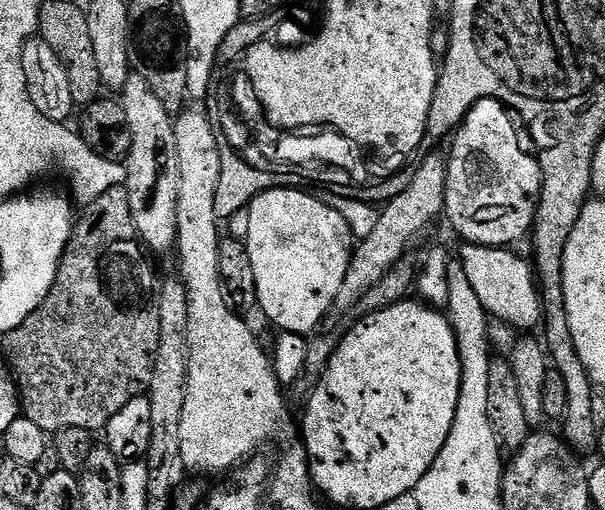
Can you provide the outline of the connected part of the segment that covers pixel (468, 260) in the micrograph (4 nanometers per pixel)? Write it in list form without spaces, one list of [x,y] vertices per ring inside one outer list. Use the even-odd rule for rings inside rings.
[[[468,243],[462,247],[457,256],[458,263],[462,264],[463,274],[469,278],[469,286],[473,294],[477,294],[488,317],[495,319],[496,316],[515,328],[523,328],[519,330],[538,329],[543,322],[543,299],[539,296],[534,267],[528,261],[526,264],[510,247],[486,248]]]

